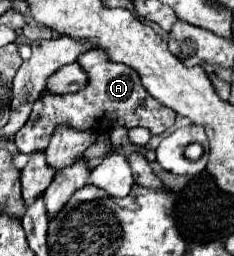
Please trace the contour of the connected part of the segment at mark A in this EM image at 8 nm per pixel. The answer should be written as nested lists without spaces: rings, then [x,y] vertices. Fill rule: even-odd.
[[[90,49],[78,57],[78,63],[84,67],[88,75],[88,85],[80,93],[74,95],[42,95],[40,101],[34,105],[30,119],[26,125],[16,133],[16,147],[22,153],[34,153],[48,147],[52,129],[56,125],[68,123],[82,129],[98,129],[98,121],[108,121],[110,125],[124,125],[124,127],[146,127],[152,135],[164,133],[168,127],[174,125],[176,113],[146,93],[140,85],[140,77],[134,69],[110,61],[104,49]]]

